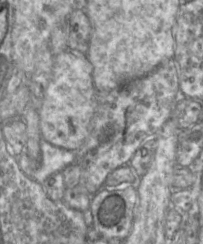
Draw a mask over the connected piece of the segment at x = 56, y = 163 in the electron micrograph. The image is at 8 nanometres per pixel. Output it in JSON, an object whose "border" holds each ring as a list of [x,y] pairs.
{"border":[[[42,136],[39,144],[41,150],[39,164],[31,160],[26,152],[16,156],[21,171],[37,183],[43,184],[52,174],[62,172],[67,166],[75,163],[75,151],[54,146]]]}

